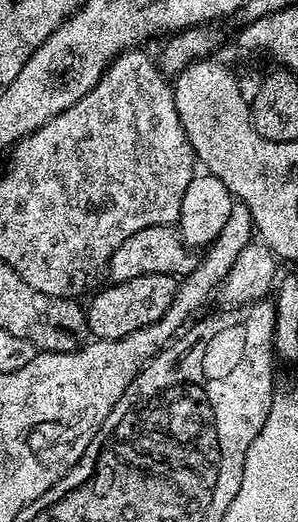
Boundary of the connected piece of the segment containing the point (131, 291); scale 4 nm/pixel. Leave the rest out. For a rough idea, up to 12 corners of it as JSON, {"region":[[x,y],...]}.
{"region":[[179,278],[107,284],[85,306],[89,336],[115,341],[156,323]]}

